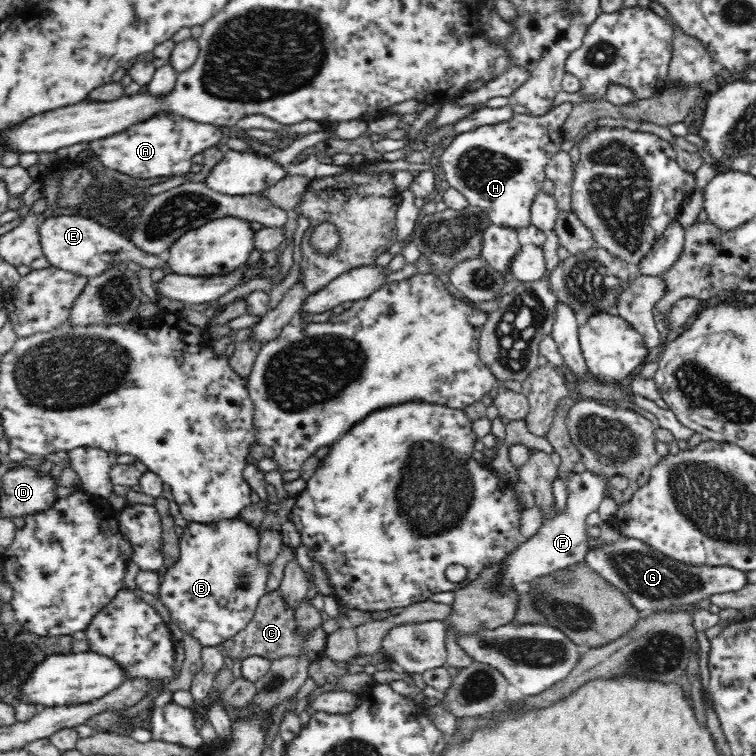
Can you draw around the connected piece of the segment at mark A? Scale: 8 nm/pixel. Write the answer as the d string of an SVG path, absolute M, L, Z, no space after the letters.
M160 111L143 122L130 125L122 132L92 141L88 144L106 168L118 170L137 178L154 178L188 174L192 170L192 158L210 146L224 142L223 128L204 122L187 123L172 111Z

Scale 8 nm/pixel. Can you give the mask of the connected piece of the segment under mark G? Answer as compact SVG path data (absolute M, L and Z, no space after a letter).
M622 537L615 546L607 546L596 552L588 551L584 560L589 568L624 592L632 605L644 615L662 611L672 604L693 604L711 594L724 594L744 590L749 584L746 571L730 566L712 566L696 568L680 564L660 554L651 546L635 538Z

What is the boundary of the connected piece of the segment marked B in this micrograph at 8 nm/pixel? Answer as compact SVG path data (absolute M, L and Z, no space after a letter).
M236 518L210 525L190 523L186 530L180 531L180 558L165 573L158 595L172 617L171 622L196 638L203 648L222 645L246 628L259 600L266 594L264 587L269 566L257 561L260 538L256 530Z

